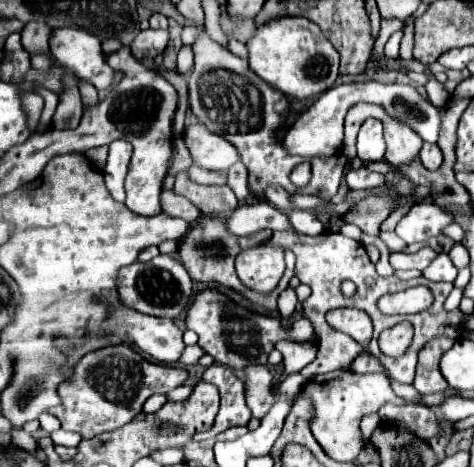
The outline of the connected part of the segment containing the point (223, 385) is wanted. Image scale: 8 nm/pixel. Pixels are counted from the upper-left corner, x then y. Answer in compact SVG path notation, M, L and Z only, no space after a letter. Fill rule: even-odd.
M214 363L208 367L202 375L206 383L212 383L220 391L220 411L216 417L214 427L210 429L210 435L216 437L224 429L238 427L238 425L248 425L250 421L250 409L246 405L244 397L244 379L232 373L232 369Z

